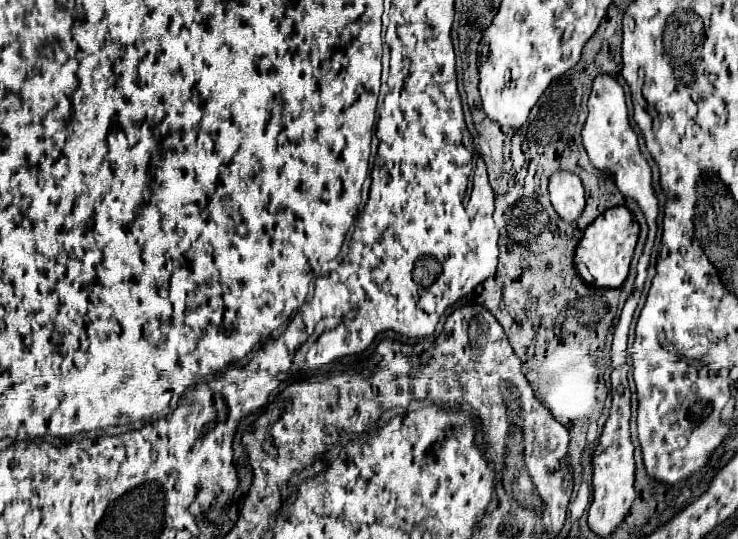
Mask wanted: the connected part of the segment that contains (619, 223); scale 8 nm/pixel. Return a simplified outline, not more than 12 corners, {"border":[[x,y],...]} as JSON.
{"border":[[625,206],[587,226],[575,252],[593,278],[619,288],[639,224]]}

